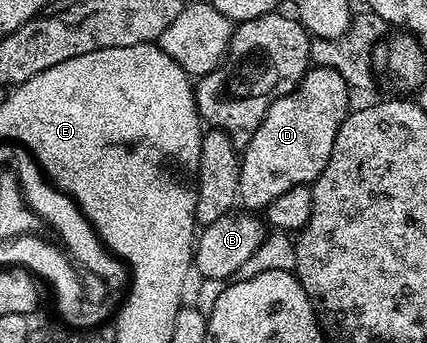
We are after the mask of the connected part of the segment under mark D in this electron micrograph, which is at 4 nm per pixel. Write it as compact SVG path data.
M308 67L307 72L299 79L292 92L278 96L271 103L261 126L249 138L249 146L242 149L239 166L239 194L238 199L244 209L266 209L285 190L298 184L312 185L325 170L325 162L329 162L329 154L333 154L333 142L337 138L337 130L341 130L341 122L345 122L347 113L352 107L349 87L345 78L335 68Z

